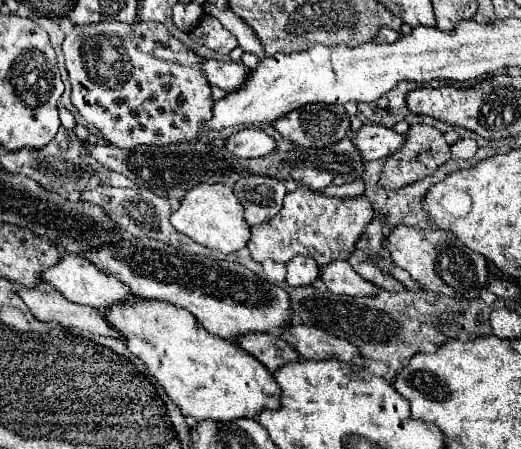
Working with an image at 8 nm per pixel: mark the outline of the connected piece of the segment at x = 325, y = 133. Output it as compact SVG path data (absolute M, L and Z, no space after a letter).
M312 104L292 110L284 118L274 122L276 130L292 140L294 144L306 148L324 148L346 138L350 128L350 118L344 112L344 106L324 106Z

